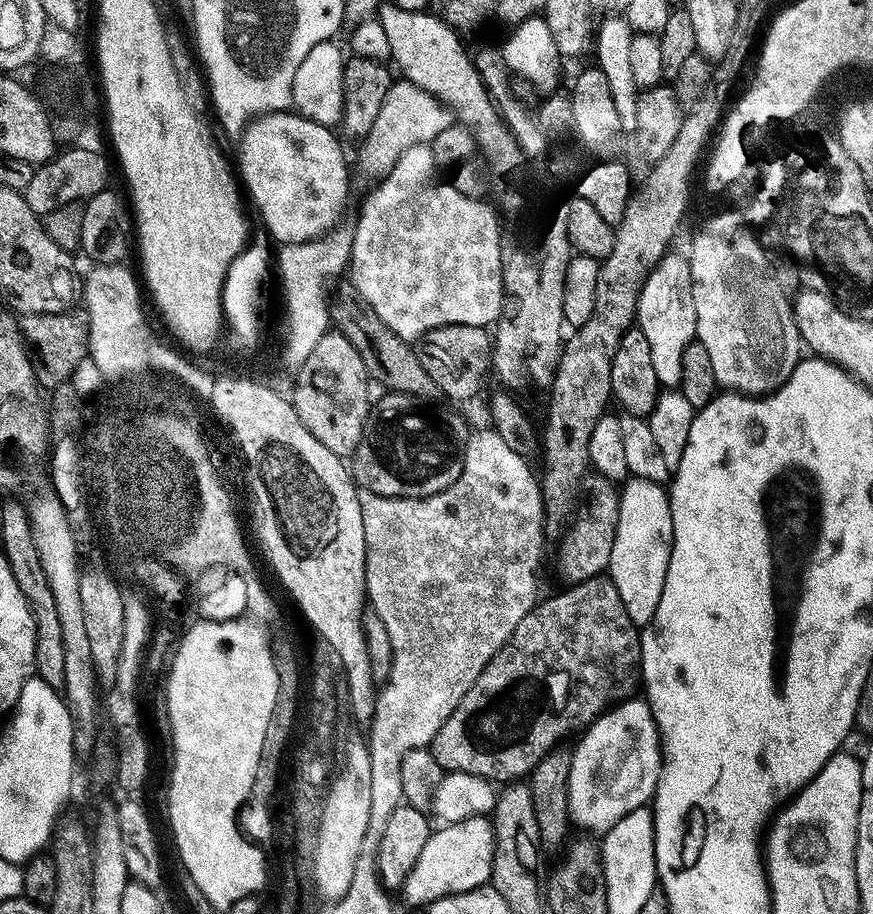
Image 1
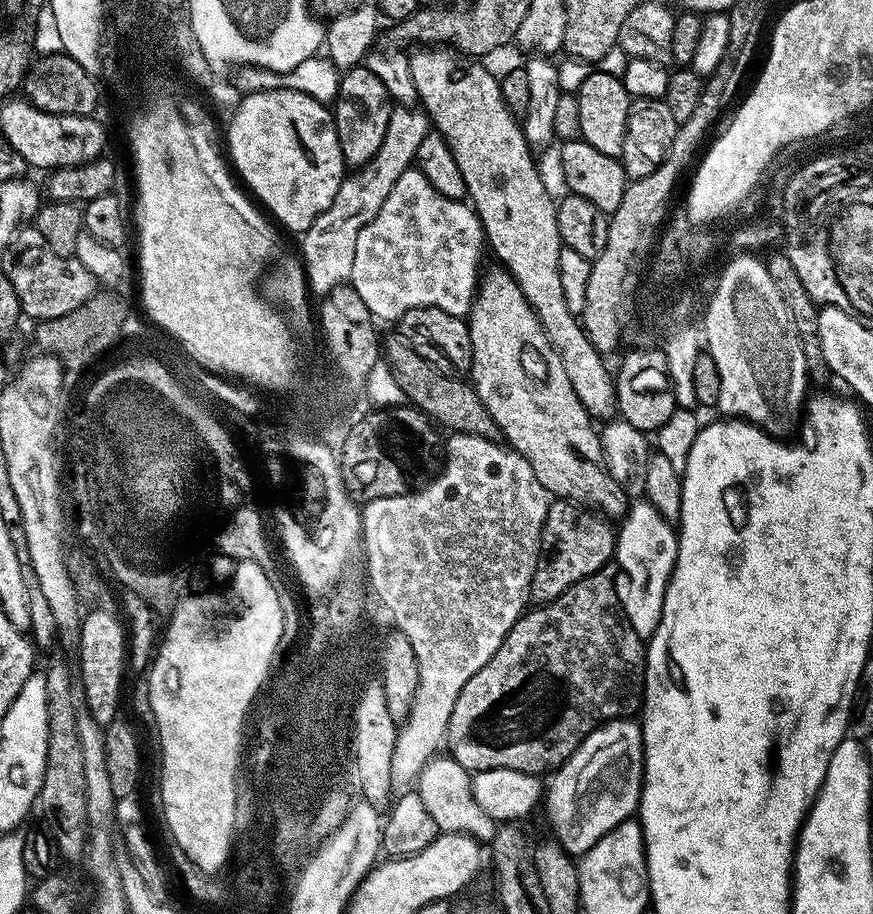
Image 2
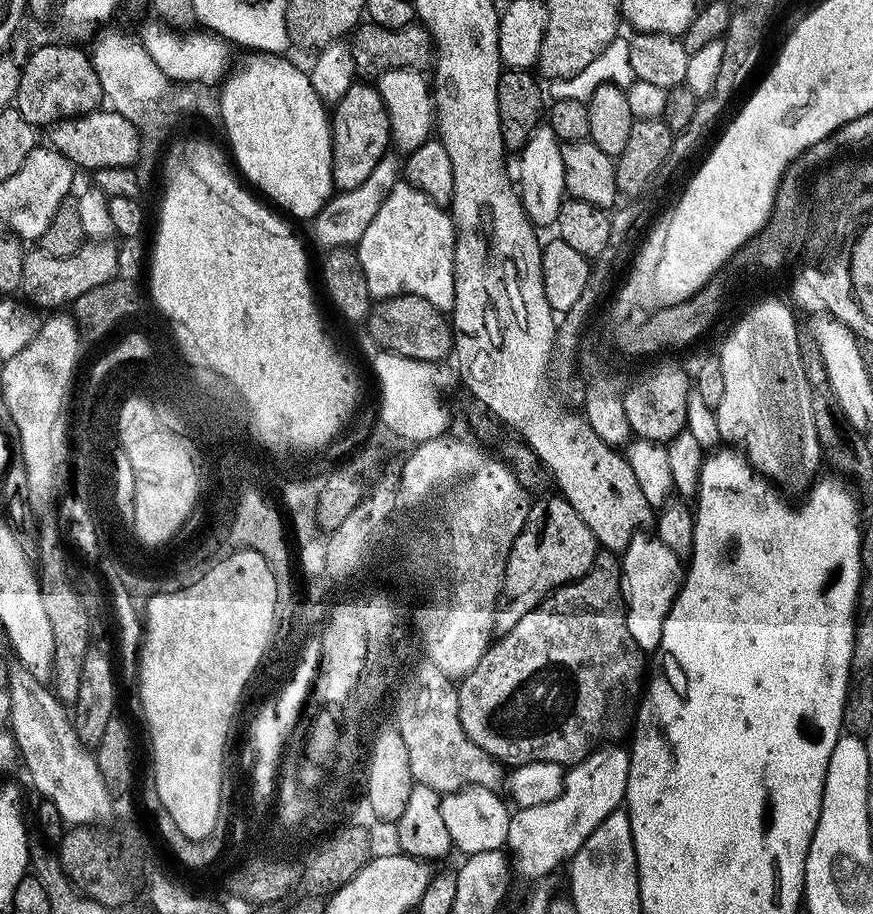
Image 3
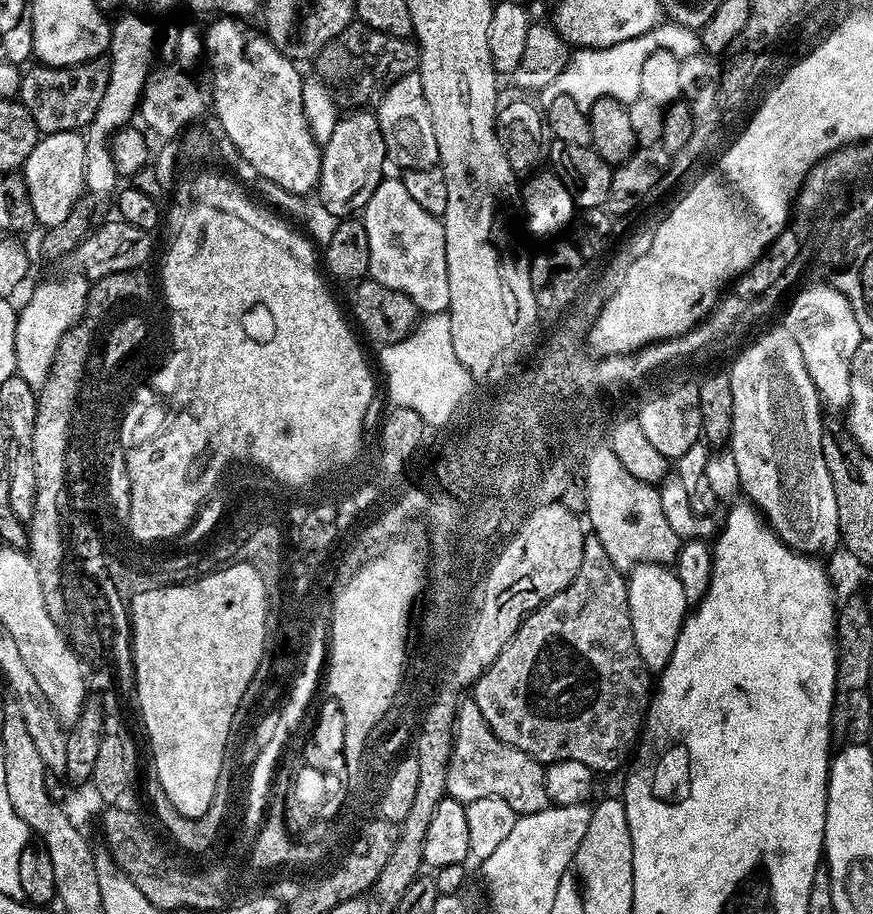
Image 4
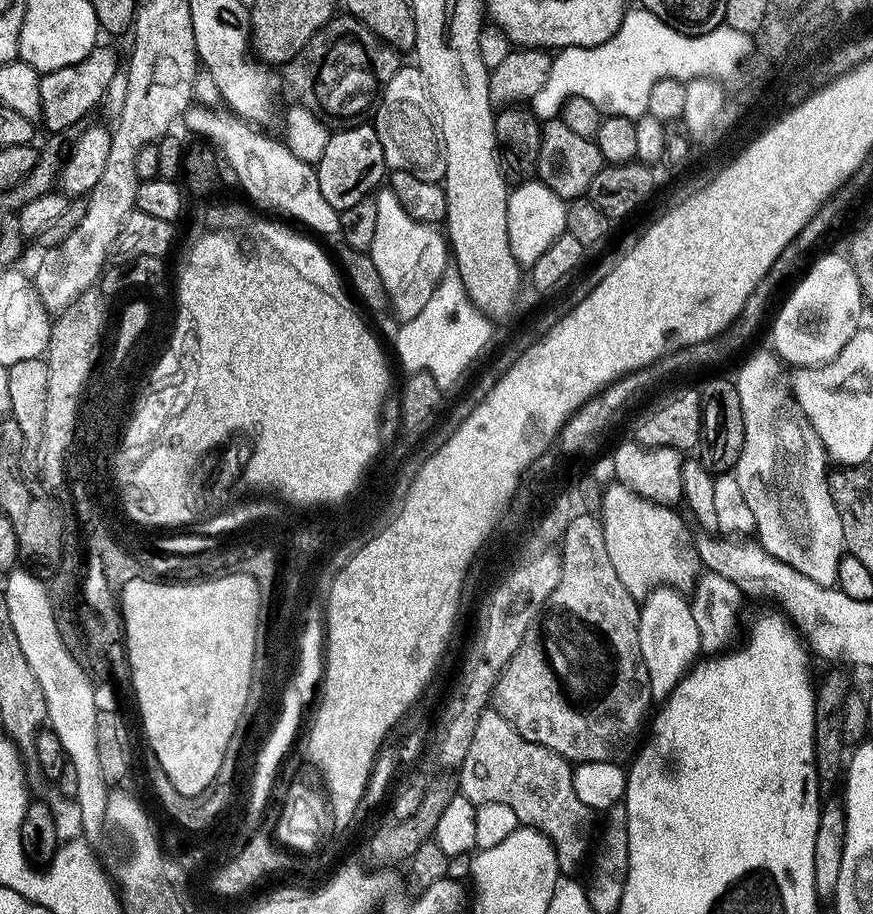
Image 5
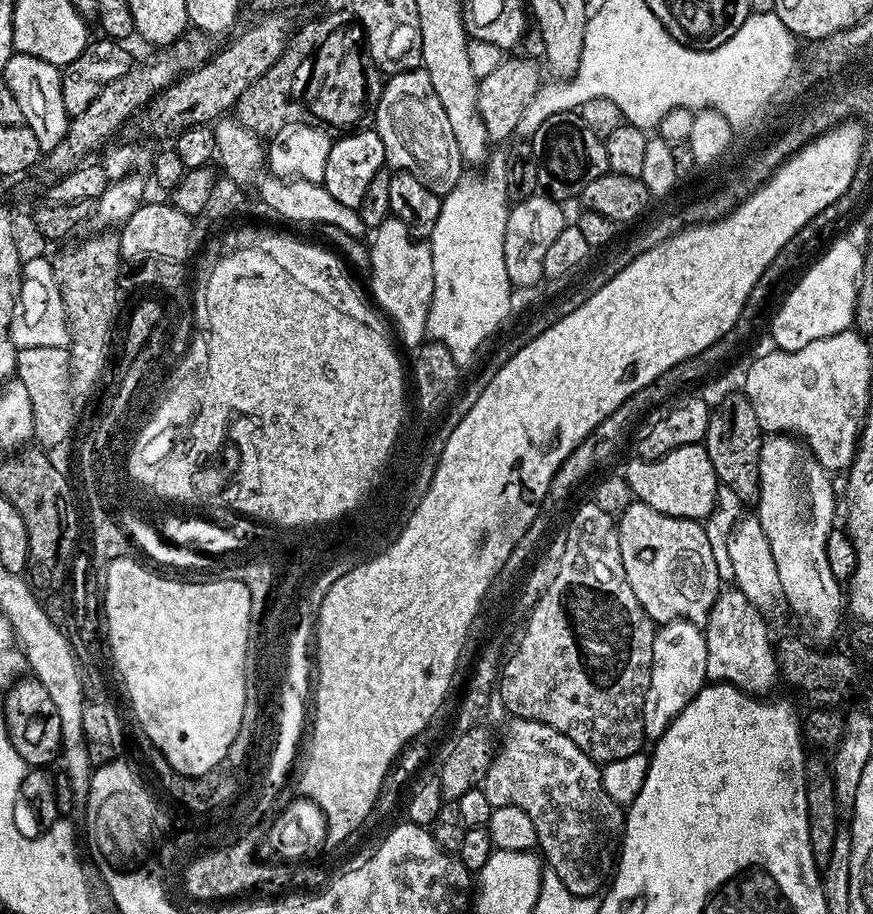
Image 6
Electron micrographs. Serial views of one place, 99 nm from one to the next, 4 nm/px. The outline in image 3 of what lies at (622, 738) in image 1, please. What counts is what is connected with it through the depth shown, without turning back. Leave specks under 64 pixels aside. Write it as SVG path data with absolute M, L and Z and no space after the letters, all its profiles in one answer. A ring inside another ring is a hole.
M624 746L603 747L579 764L571 765L566 772L561 796L545 804L520 808L518 814L512 816L506 848L514 861L515 871L517 868L522 875L536 881L548 878L559 864L567 865L592 831L625 803L632 757L627 747L620 747Z

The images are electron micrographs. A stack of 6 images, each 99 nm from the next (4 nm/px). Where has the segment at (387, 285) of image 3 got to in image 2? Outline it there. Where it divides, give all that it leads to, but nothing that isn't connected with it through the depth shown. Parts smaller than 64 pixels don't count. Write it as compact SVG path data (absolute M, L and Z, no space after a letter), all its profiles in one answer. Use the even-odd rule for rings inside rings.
M413 166L404 171L398 182L394 182L394 190L390 190L386 202L382 202L382 210L378 210L374 222L364 225L358 234L350 283L377 321L399 321L406 310L415 308L437 308L464 318L472 311L472 302L476 298L478 277L482 272L480 255L484 250L486 252L484 227L476 217L475 208L464 200L451 200L438 194L426 174Z

